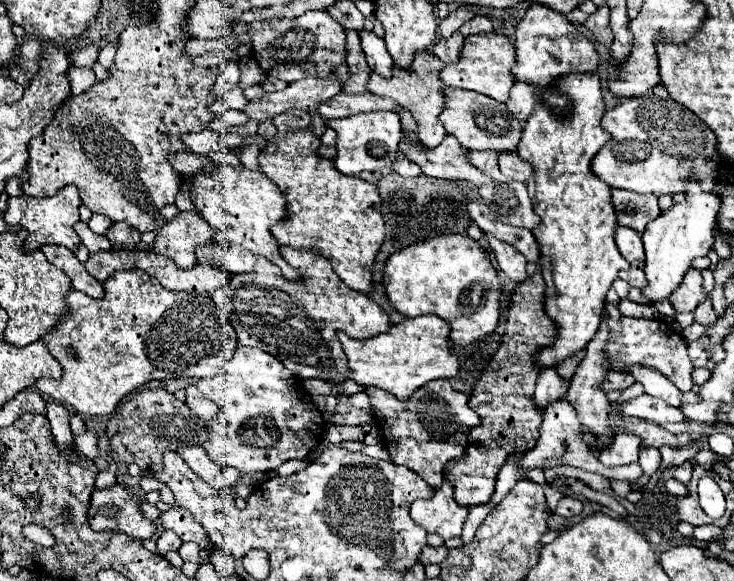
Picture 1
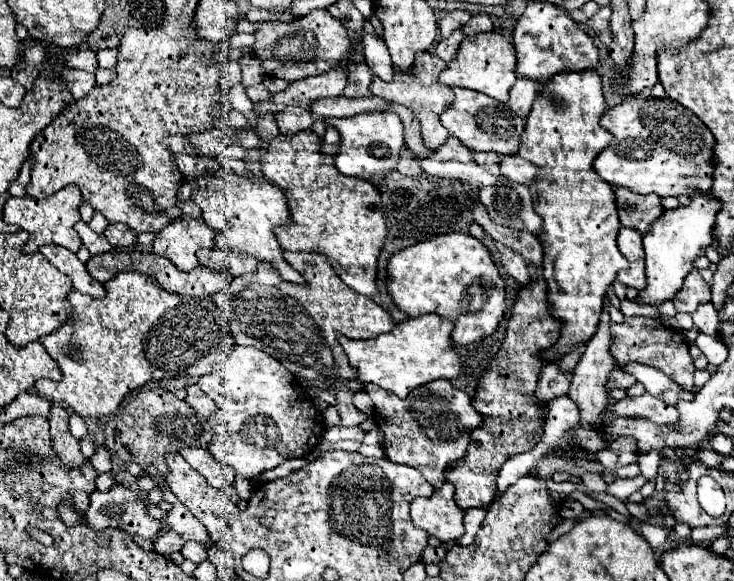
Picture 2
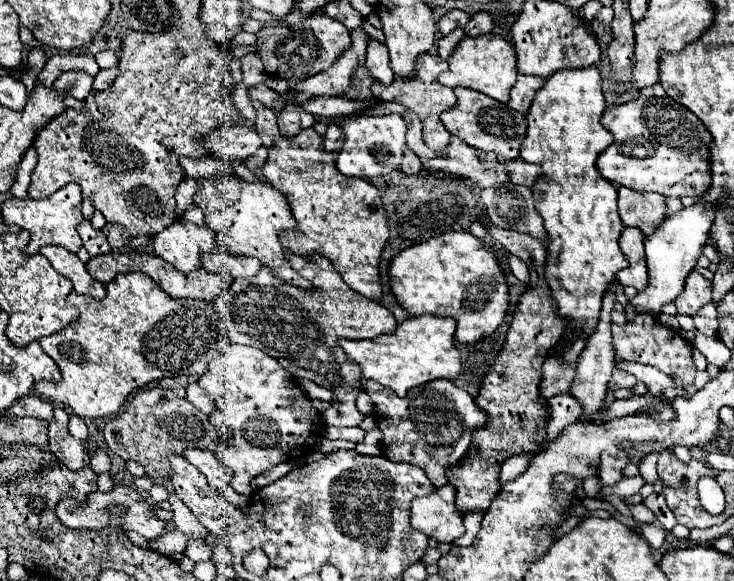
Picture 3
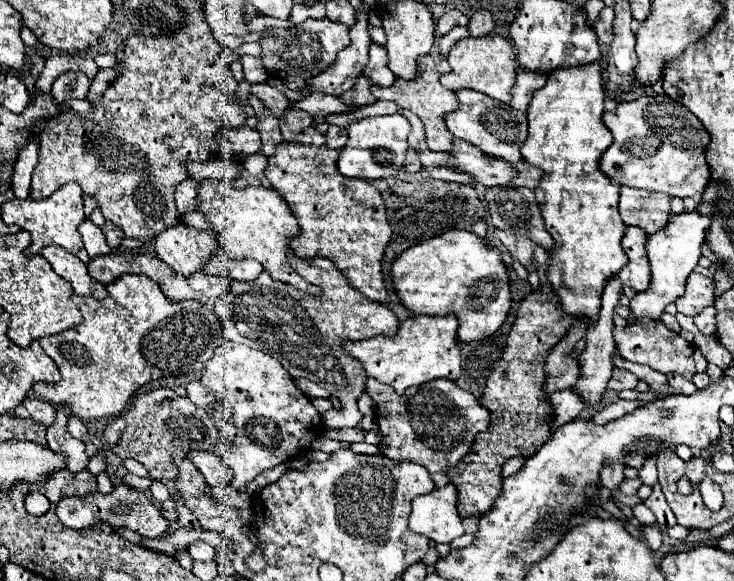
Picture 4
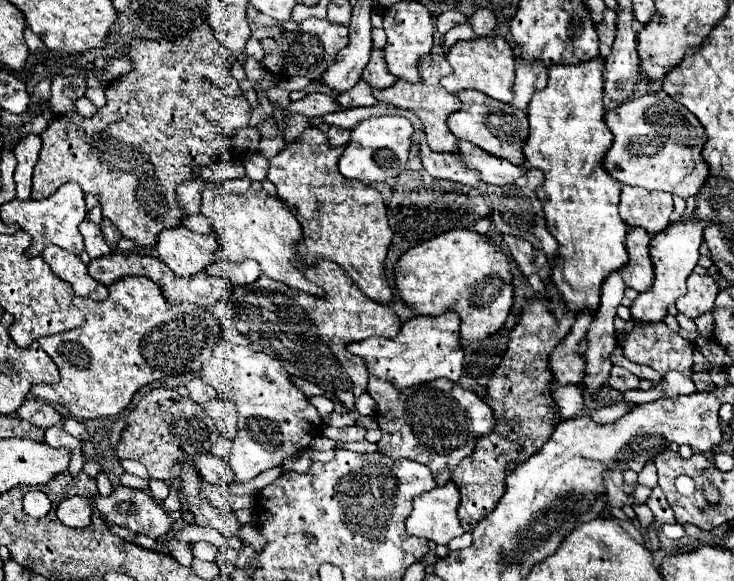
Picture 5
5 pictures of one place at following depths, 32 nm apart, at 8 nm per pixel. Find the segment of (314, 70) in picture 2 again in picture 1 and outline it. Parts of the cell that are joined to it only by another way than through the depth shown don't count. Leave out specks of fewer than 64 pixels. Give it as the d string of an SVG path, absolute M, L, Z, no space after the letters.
M306 12L298 18L250 22L248 36L252 40L252 58L268 74L284 80L286 84L316 76L338 78L342 84L350 78L346 66L346 36L344 28L328 12Z

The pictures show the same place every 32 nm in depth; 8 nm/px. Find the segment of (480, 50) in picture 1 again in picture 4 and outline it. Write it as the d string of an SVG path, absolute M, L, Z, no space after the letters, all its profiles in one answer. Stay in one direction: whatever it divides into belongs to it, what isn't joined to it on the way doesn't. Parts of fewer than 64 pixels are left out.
M488 34L488 36L480 36L480 38L464 38L460 40L448 56L448 64L450 64L450 72L440 76L440 84L450 88L450 90L460 90L460 88L472 88L476 92L488 94L490 98L498 100L498 102L508 102L510 96L510 88L516 82L516 52L512 48L512 44L498 36L498 34Z

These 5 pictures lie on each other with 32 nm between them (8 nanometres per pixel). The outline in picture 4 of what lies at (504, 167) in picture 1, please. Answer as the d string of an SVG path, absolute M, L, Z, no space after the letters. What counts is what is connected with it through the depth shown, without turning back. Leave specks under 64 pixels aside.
M528 162L510 164L510 166L518 172L516 178L512 180L516 186L526 186L526 188L530 188L530 190L536 188L536 184L540 182L540 176L542 176L542 172L540 172L538 166L532 166L532 164L528 164Z

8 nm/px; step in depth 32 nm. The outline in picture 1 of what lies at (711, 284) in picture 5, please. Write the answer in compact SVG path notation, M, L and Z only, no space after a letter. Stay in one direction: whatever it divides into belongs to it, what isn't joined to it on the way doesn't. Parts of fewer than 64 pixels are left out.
M688 270L682 284L670 294L670 304L676 312L694 312L700 300L706 300L702 290L702 274L698 270Z

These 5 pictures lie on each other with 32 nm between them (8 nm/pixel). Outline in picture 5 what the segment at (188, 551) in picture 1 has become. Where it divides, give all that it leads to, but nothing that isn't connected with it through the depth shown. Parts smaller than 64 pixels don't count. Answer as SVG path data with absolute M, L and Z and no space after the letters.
M208 542L192 544L192 556L198 560L216 560L216 554L218 554L218 548Z

